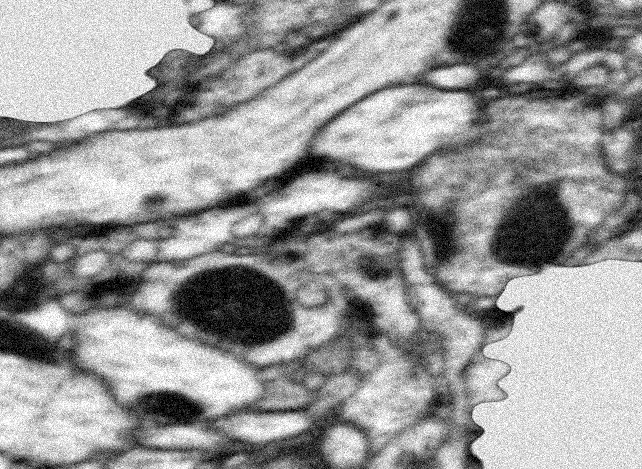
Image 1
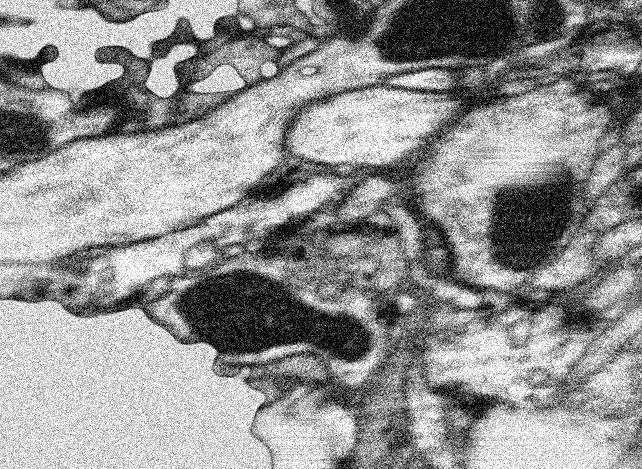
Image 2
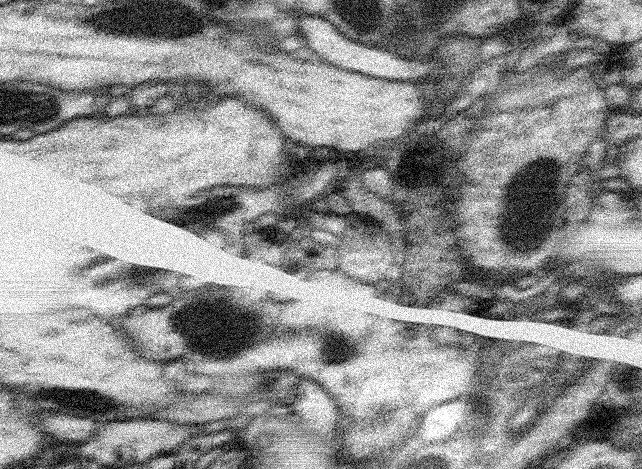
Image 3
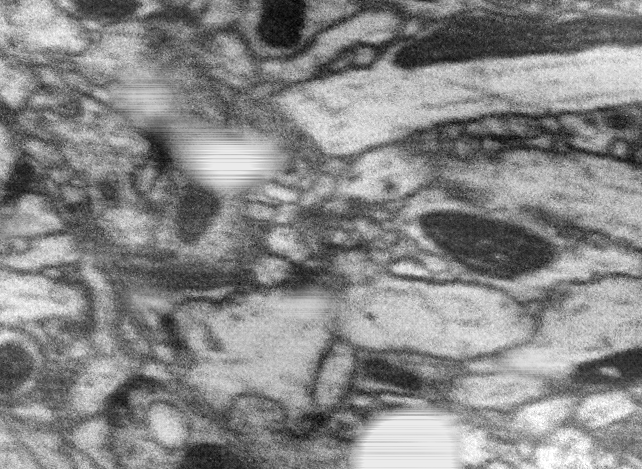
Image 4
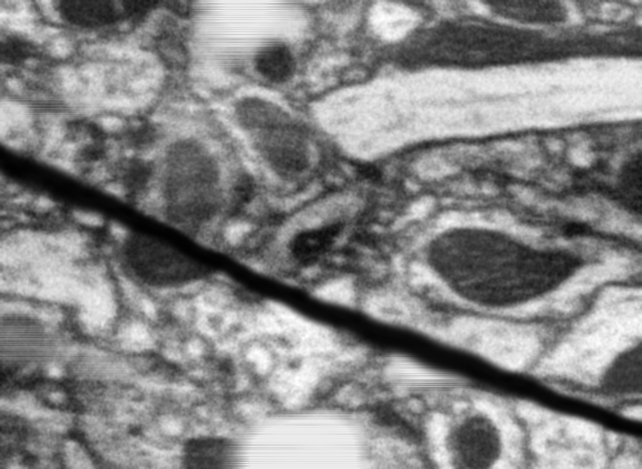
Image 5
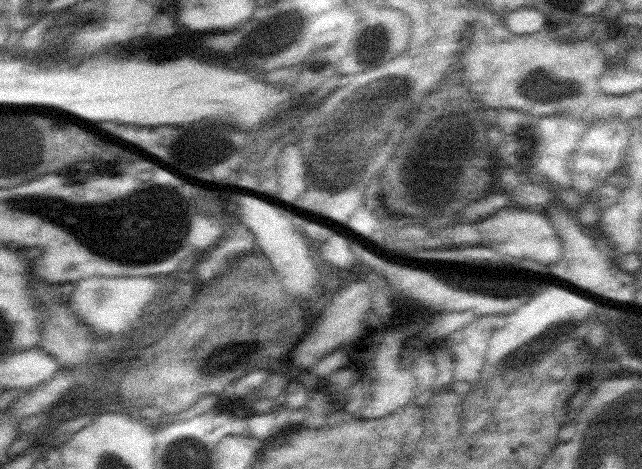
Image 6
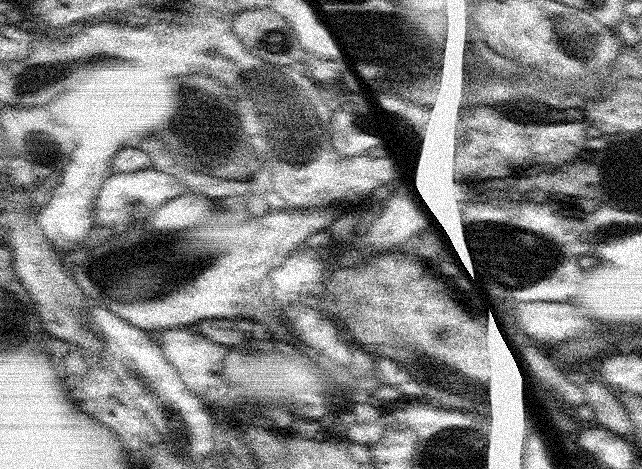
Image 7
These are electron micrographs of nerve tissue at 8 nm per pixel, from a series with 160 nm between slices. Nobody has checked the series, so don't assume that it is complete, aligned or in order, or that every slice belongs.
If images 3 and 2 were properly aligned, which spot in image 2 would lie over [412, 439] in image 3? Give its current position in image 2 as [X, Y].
[409, 429]

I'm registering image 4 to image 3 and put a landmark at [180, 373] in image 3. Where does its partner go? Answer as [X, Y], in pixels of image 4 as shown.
[457, 358]

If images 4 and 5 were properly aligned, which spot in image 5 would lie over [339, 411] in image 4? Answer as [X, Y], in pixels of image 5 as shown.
[351, 381]

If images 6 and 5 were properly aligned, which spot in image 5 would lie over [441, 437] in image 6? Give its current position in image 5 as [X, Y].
[217, 443]

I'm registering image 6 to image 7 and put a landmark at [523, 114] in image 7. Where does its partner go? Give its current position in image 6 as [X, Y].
[104, 119]

